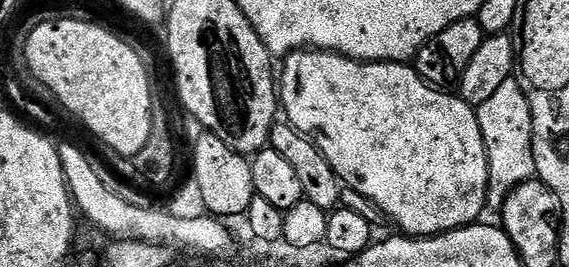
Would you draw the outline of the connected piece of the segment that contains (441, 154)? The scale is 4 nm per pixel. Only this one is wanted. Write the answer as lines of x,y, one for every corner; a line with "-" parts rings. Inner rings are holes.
307,49
293,51
285,56
283,67
280,67
280,107
291,127
312,140
320,149
320,153
332,165
339,180
345,186
356,189
368,201
372,201
382,211
383,216
391,219
398,227
403,227
410,237
442,235
446,231
454,231
457,227
468,227
483,218
482,210
487,210
486,186
488,185
488,157
484,149
484,137
480,133
478,113
469,103
457,94
431,87
425,79
418,76
417,70
405,62
400,63
363,63
360,59
349,59
347,55
338,55
334,51
316,51

